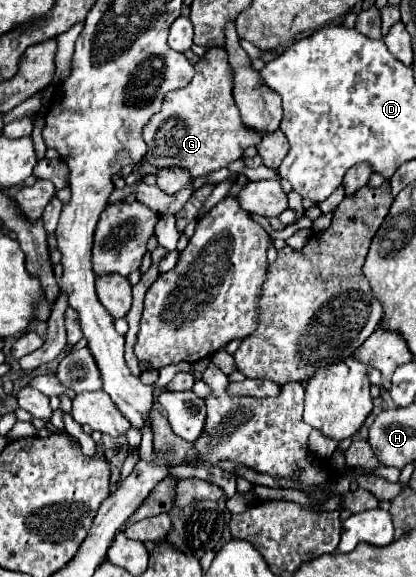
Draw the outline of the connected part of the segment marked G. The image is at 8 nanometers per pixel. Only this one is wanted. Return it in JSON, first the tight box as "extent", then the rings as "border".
{"extent":[143,48,261,178],"border":[[[209,48],[207,54],[195,64],[195,78],[187,88],[167,94],[161,114],[155,114],[143,130],[143,138],[149,146],[149,164],[179,166],[191,172],[191,178],[207,176],[219,168],[239,160],[249,146],[257,146],[261,136],[247,130],[241,122],[239,108],[233,100],[233,76],[227,64],[227,52],[223,48]]]}

